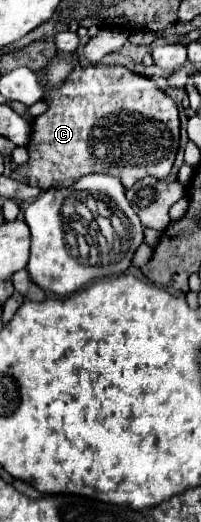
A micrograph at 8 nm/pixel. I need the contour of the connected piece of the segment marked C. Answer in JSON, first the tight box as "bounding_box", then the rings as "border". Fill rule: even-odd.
{"bounding_box":[17,53,179,191],"border":[[[57,53],[55,59],[69,59],[73,69],[59,87],[45,91],[43,101],[47,103],[47,111],[31,123],[31,138],[26,147],[29,159],[18,166],[17,172],[30,185],[41,187],[43,191],[51,187],[69,187],[89,173],[117,177],[125,189],[131,189],[147,175],[165,179],[179,149],[179,113],[175,101],[161,93],[151,79],[121,65],[81,65],[75,53]]]}

